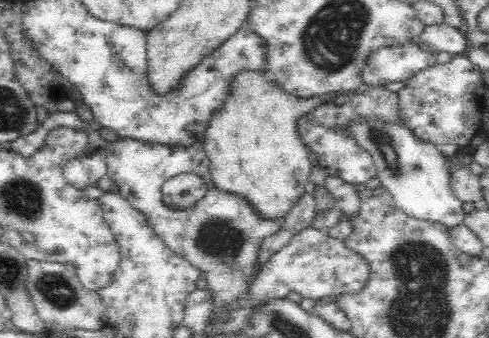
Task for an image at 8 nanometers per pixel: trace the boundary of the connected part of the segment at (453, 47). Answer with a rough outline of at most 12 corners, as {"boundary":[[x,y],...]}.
{"boundary":[[447,25],[424,26],[420,45],[434,54],[466,55],[463,30]]}

